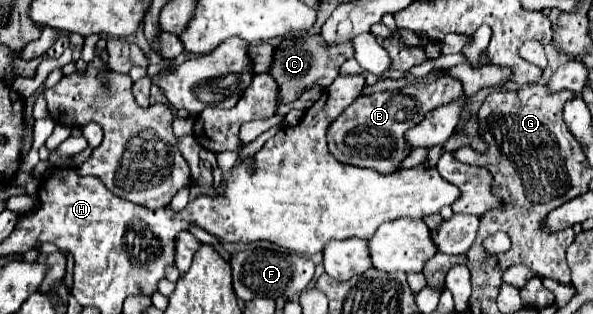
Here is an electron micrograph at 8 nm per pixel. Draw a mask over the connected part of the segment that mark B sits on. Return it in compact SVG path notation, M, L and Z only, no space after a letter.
M439 78L437 82L431 82L427 86L405 86L399 90L359 96L327 128L329 154L343 164L391 174L399 168L401 160L409 154L409 152L403 152L405 132L417 126L427 112L443 104L457 102L459 98L463 98L463 88L457 78Z

